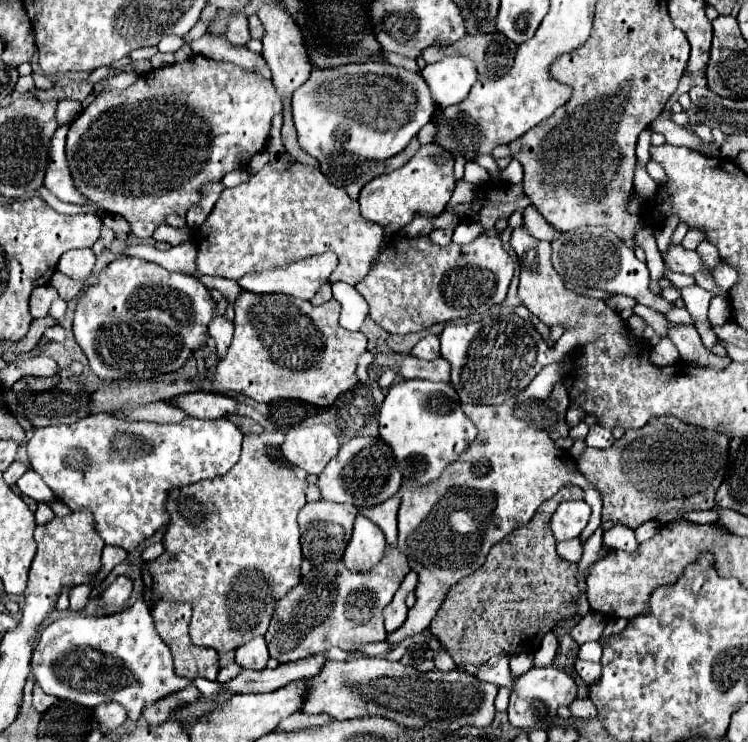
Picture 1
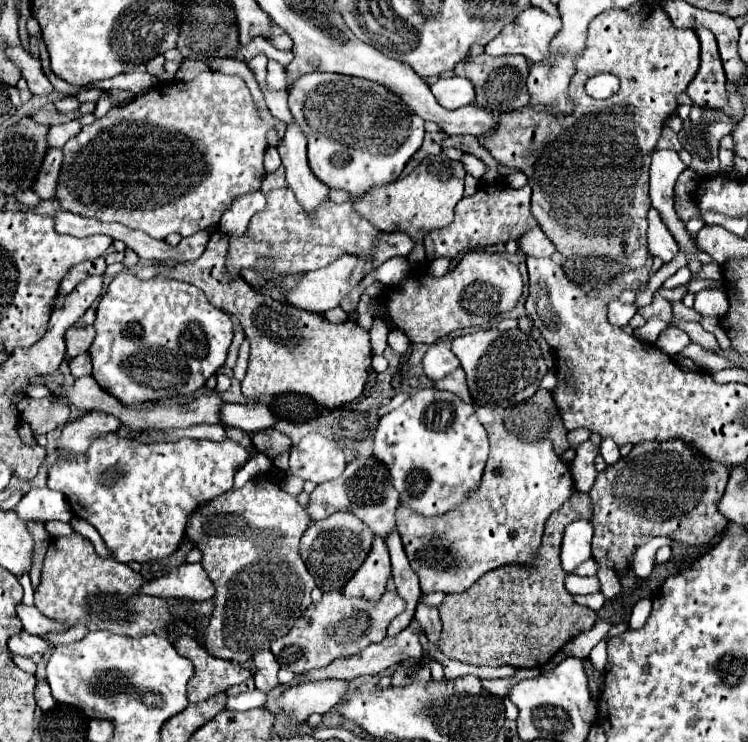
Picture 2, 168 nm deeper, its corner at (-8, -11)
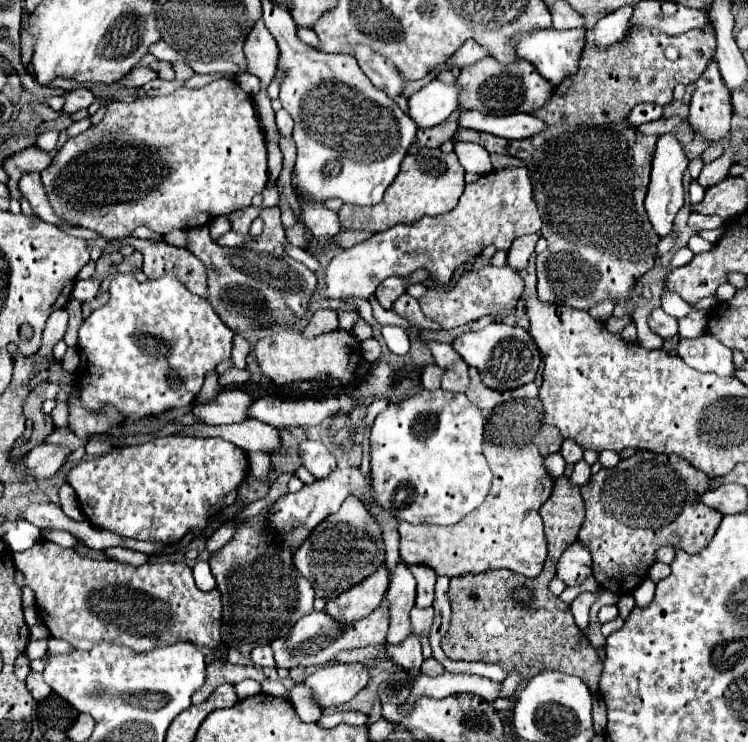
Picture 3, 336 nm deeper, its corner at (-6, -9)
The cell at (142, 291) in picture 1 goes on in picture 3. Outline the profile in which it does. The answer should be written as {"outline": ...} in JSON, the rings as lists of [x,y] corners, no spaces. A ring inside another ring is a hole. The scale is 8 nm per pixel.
{"outline":[[[119,273],[111,281],[109,293],[111,299],[107,305],[93,311],[79,329],[77,347],[81,363],[75,379],[79,383],[81,407],[99,413],[105,405],[111,405],[123,419],[139,421],[191,405],[203,387],[205,375],[231,357],[233,331],[217,317],[207,299],[191,293],[173,275],[139,283],[131,273]]]}

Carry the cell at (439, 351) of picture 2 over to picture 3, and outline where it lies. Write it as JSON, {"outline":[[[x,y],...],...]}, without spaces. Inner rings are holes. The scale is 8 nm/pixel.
{"outline":[[[457,361],[451,369],[445,371],[443,381],[441,381],[441,389],[453,391],[453,393],[465,393],[469,387],[469,373],[467,373],[467,365],[465,361]]]}

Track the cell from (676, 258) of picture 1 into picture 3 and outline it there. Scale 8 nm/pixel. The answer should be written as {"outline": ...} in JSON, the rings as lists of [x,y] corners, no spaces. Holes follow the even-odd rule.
{"outline":[[[665,133],[657,139],[657,151],[655,151],[655,157],[653,157],[651,183],[649,183],[649,191],[647,191],[647,197],[645,197],[645,209],[647,209],[649,221],[653,223],[659,237],[665,237],[671,231],[673,219],[685,203],[683,173],[687,169],[687,163],[689,163],[689,159],[687,159],[687,155],[685,155],[685,151],[683,151],[683,147],[681,147],[681,143],[677,141],[675,135]]]}

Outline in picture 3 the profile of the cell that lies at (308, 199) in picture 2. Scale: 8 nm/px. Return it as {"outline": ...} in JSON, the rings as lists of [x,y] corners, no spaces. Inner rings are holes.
{"outline":[[[305,203],[301,205],[301,217],[305,225],[313,231],[315,239],[333,237],[341,231],[341,223],[335,211],[329,211],[323,203]]]}

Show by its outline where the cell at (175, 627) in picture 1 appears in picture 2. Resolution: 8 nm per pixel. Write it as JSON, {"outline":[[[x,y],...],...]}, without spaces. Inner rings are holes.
{"outline":[[[181,635],[175,641],[175,649],[179,655],[193,661],[195,675],[191,677],[191,683],[187,685],[187,697],[189,703],[199,703],[211,695],[223,693],[231,685],[243,683],[247,677],[251,677],[249,669],[243,669],[237,663],[211,657],[193,637]]]}

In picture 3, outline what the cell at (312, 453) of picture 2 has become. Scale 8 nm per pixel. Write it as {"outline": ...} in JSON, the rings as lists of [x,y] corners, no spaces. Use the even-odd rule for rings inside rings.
{"outline":[[[303,441],[299,445],[299,455],[303,459],[303,465],[313,473],[315,479],[325,479],[337,465],[335,457],[321,441]]]}

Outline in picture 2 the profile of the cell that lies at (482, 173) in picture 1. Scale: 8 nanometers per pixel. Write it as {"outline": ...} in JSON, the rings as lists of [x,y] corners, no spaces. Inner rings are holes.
{"outline":[[[465,153],[465,155],[463,155],[463,165],[465,165],[465,171],[467,171],[469,175],[473,175],[475,179],[481,179],[483,173],[485,173],[485,165],[483,165],[483,161],[477,159],[475,155]]]}

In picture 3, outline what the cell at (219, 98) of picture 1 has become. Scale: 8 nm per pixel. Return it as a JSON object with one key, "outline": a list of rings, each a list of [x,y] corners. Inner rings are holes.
{"outline":[[[217,79],[217,81],[211,81],[209,85],[205,85],[201,89],[181,87],[173,95],[167,95],[167,97],[135,99],[131,103],[119,103],[119,101],[109,103],[107,113],[105,113],[105,117],[103,117],[103,121],[99,125],[89,127],[85,133],[81,133],[75,139],[67,139],[67,143],[61,147],[61,151],[53,157],[49,169],[45,169],[45,173],[41,173],[41,181],[43,181],[43,187],[47,191],[49,203],[53,205],[53,211],[69,225],[77,225],[77,227],[97,231],[107,241],[129,237],[133,233],[133,229],[139,227],[139,225],[147,225],[153,231],[157,231],[161,235],[167,235],[173,229],[195,229],[195,227],[207,225],[211,219],[215,219],[219,215],[227,215],[227,213],[249,207],[251,199],[257,193],[261,193],[265,183],[267,183],[267,141],[265,141],[265,135],[263,135],[263,131],[259,127],[259,119],[255,115],[251,95],[247,95],[237,85],[237,81]],[[103,127],[107,127],[107,129],[111,129],[115,133],[111,137],[105,137]]]}

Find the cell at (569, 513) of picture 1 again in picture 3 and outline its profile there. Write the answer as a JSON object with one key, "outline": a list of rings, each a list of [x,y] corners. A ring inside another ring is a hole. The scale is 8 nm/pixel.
{"outline":[[[575,541],[559,559],[557,563],[557,577],[567,587],[577,587],[585,583],[591,575],[591,553],[579,541]]]}

